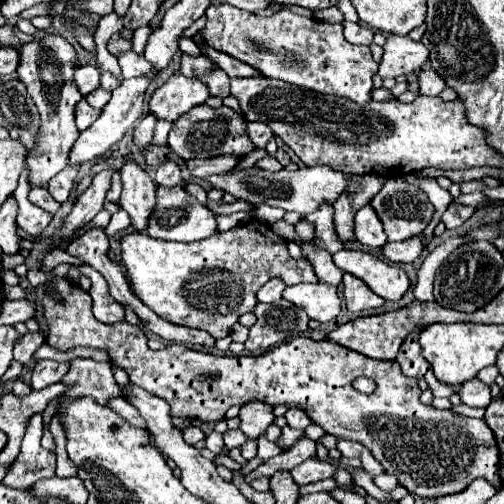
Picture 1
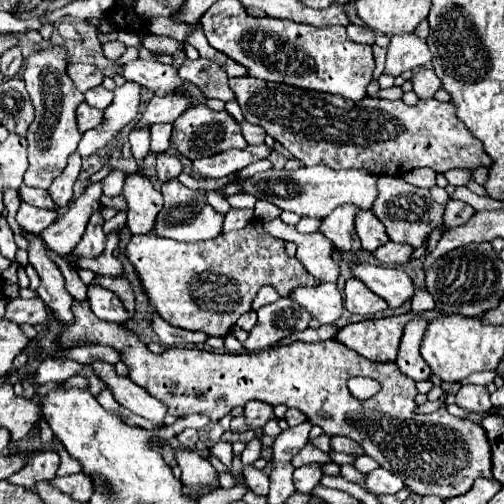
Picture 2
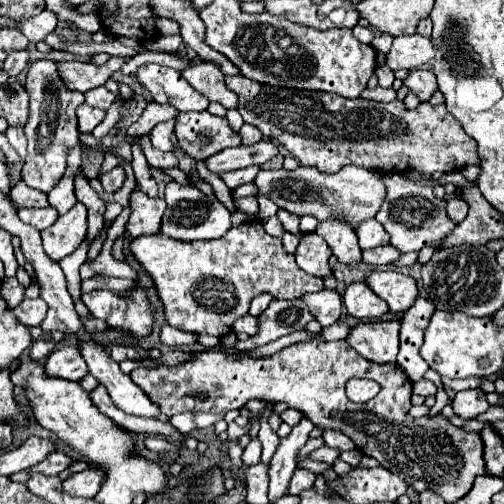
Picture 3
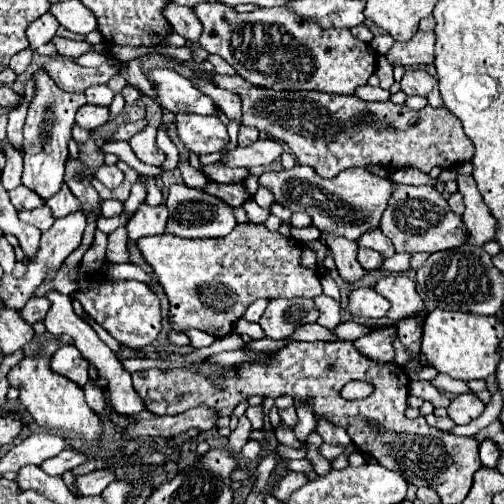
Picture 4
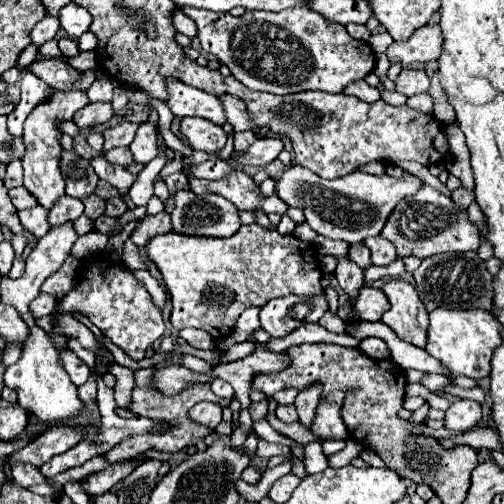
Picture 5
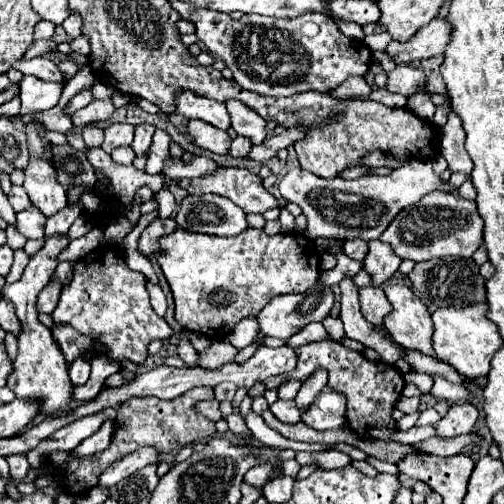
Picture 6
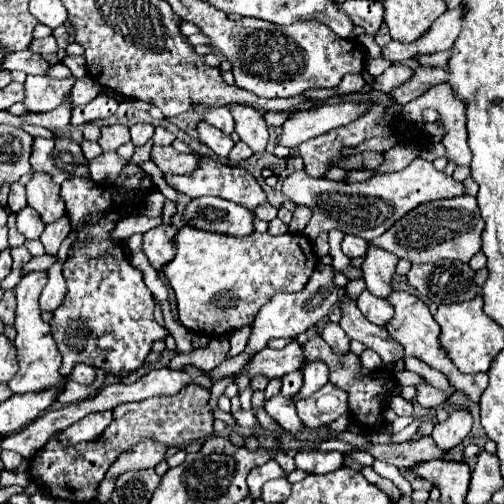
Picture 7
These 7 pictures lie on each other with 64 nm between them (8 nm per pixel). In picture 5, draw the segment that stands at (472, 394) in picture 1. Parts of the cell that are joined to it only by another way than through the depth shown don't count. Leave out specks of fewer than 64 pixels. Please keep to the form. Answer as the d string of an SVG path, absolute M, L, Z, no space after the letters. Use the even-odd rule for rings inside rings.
M456 400L446 410L446 428L468 430L482 418L482 408L474 400Z

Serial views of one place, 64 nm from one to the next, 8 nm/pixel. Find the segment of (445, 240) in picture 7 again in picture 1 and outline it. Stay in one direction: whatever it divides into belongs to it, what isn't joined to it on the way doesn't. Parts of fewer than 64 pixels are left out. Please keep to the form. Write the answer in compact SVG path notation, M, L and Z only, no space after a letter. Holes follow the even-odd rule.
M398 176L386 180L382 190L372 198L370 206L376 210L380 222L384 224L384 232L388 236L388 242L402 242L406 238L422 234L424 228L428 226L428 222L432 220L432 214L434 214L432 204L430 204L430 212L428 212L428 196Z

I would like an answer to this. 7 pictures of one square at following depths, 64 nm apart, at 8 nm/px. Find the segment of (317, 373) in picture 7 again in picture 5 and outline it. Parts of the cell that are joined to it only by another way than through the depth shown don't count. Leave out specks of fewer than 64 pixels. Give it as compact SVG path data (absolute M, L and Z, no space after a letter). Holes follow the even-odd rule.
M310 386L306 390L302 390L298 396L296 396L296 410L298 410L298 422L304 426L304 428L310 428L312 426L312 420L316 416L316 406L320 404L320 386Z

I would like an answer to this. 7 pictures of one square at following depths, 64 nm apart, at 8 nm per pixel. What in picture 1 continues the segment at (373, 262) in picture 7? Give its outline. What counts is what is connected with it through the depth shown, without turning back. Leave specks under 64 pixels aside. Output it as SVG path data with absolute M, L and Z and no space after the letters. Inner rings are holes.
M368 206L360 208L360 212L356 212L354 216L354 236L372 248L380 248L386 244L386 234L382 230L382 222L376 216L376 212Z

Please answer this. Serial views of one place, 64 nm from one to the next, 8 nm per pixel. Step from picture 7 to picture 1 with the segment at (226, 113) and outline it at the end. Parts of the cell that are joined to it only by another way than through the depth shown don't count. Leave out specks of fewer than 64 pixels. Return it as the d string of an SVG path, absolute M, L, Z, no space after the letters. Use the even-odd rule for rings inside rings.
M134 50L120 52L118 54L118 62L120 62L120 68L122 68L122 76L124 78L134 78L134 76L154 78L156 76L156 70L144 60L142 54L136 54Z

